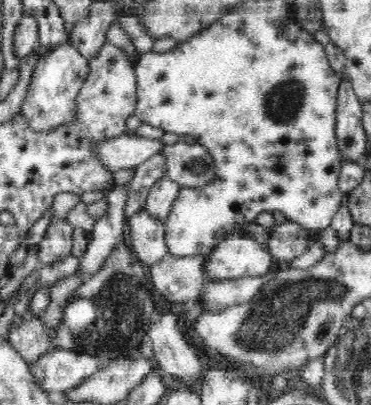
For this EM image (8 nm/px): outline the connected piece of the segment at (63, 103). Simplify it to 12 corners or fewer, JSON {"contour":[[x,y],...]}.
{"contour":[[46,49],[21,113],[36,132],[73,122],[87,58]]}

